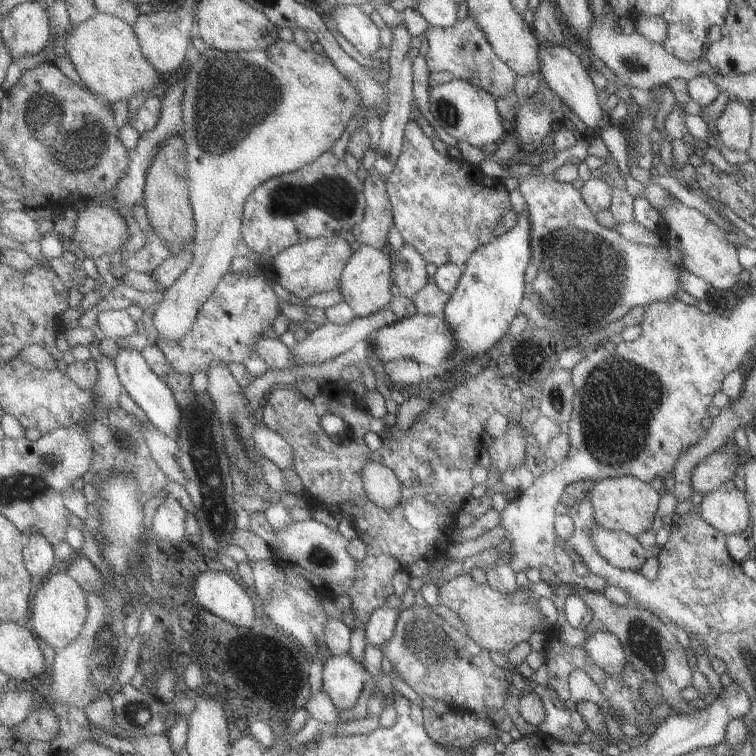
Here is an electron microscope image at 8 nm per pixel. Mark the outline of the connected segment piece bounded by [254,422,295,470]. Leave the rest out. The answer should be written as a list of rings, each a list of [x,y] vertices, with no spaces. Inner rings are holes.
[[[257,424],[254,428],[256,450],[262,452],[270,460],[274,460],[280,468],[286,470],[295,467],[294,448],[282,434],[275,432],[266,424]]]

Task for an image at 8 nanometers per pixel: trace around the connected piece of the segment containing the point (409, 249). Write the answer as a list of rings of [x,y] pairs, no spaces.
[[[406,242],[404,248],[394,254],[394,262],[395,285],[403,297],[412,299],[430,284],[429,262],[414,244]]]

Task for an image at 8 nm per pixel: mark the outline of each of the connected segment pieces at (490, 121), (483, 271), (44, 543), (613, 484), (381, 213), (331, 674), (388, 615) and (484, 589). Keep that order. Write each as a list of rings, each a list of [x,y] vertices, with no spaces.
[[[453,79],[444,84],[430,88],[431,111],[436,122],[458,142],[468,142],[473,147],[482,148],[491,143],[497,143],[505,133],[502,124],[504,116],[502,110],[496,110],[494,98],[472,86],[464,80]]]
[[[528,210],[516,215],[517,222],[513,228],[474,252],[444,308],[446,322],[458,340],[458,364],[478,358],[500,344],[526,297],[525,270],[531,260],[530,220]]]
[[[38,532],[30,533],[25,552],[25,562],[34,576],[42,577],[46,580],[53,572],[56,566],[56,554],[52,542]]]
[[[625,475],[597,481],[587,497],[592,504],[594,520],[598,526],[610,531],[623,531],[638,538],[652,527],[661,496],[662,493],[656,492],[649,483]]]
[[[375,170],[365,180],[366,217],[352,230],[352,234],[362,245],[390,249],[390,232],[396,221],[386,182],[388,180],[376,174]]]
[[[344,654],[331,656],[324,665],[323,690],[331,697],[336,708],[354,708],[361,700],[370,673],[365,662]]]
[[[394,606],[378,608],[367,626],[368,644],[376,648],[384,648],[396,633],[402,612]]]
[[[462,574],[438,588],[440,596],[438,602],[450,608],[460,618],[461,625],[466,626],[470,640],[474,640],[488,651],[509,652],[516,644],[529,640],[534,632],[532,630],[534,626],[539,626],[541,631],[544,631],[542,626],[544,615],[538,605],[540,600],[532,595],[530,587],[530,585],[528,588],[518,586],[514,592],[502,594],[486,584],[478,584],[471,574]]]

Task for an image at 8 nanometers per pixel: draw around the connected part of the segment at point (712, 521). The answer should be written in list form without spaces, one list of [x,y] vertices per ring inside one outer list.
[[[717,489],[704,495],[698,507],[699,516],[726,537],[744,535],[751,525],[748,502],[740,490]]]

